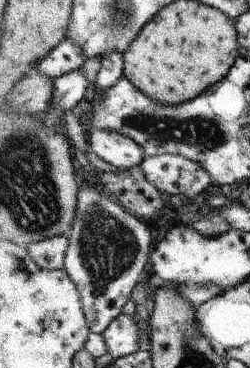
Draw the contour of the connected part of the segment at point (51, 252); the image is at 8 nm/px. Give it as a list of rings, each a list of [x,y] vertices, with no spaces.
[[[62,234],[30,244],[28,249],[40,267],[47,270],[64,270],[71,244],[70,235]]]

